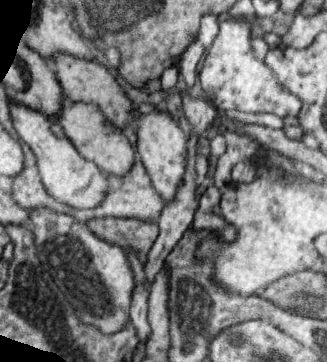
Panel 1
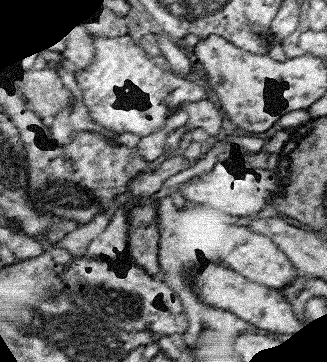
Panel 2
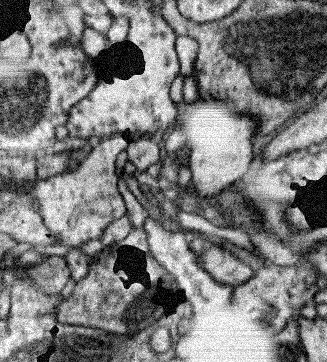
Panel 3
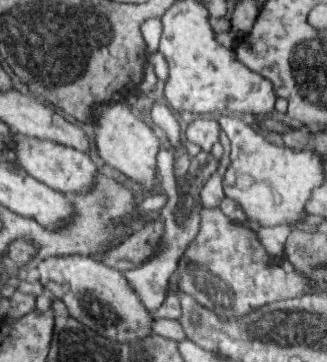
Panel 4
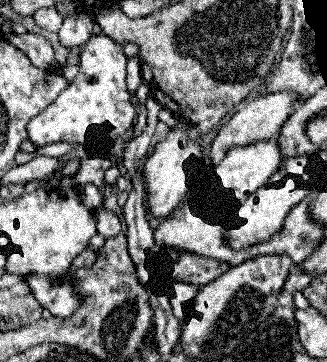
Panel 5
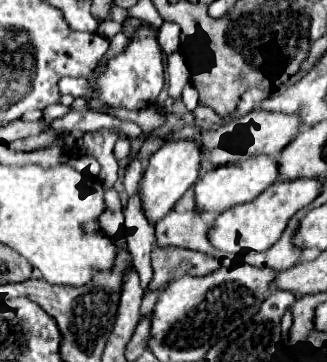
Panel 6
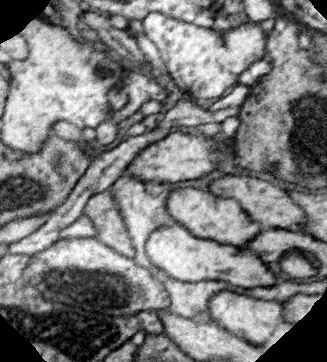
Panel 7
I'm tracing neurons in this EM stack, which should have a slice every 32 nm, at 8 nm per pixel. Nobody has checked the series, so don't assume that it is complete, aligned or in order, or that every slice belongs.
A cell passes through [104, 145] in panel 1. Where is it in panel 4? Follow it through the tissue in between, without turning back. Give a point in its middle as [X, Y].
[59, 167]

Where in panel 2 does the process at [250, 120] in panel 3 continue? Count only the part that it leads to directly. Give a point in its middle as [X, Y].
[238, 189]

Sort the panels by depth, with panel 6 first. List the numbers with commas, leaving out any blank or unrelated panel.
6, 1, 7, 5, 2, 4, 3

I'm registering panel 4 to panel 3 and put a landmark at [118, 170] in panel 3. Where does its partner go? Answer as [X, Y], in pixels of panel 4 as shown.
[227, 147]

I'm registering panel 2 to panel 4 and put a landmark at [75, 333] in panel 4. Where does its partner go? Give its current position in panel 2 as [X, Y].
[109, 336]

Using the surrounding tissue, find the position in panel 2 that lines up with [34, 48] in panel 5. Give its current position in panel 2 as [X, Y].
[289, 14]

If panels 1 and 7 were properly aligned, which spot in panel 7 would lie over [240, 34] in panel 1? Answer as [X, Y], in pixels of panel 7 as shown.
[241, 40]

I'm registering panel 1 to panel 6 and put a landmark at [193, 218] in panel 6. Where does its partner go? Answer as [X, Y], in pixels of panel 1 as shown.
[129, 189]

